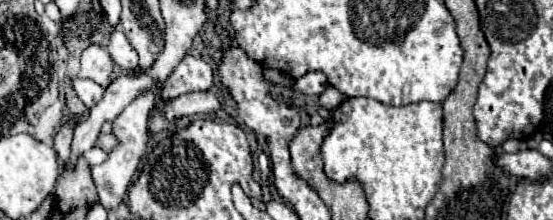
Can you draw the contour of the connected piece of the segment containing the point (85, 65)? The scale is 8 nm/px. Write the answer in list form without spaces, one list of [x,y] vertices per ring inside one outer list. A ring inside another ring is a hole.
[[[90,45],[84,49],[84,53],[80,57],[78,77],[92,79],[92,81],[104,85],[104,83],[108,83],[112,69],[114,69],[114,61],[110,59],[108,51],[100,45]]]

